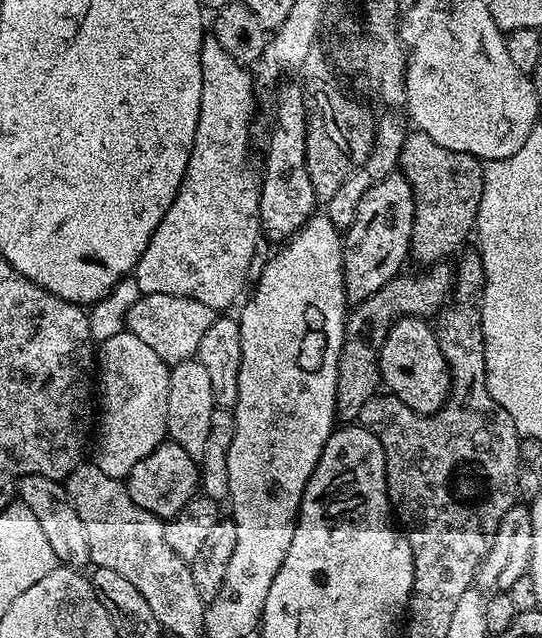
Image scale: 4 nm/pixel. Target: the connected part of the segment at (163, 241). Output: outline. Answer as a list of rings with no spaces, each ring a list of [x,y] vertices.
[[[212,36],[206,37],[201,46],[201,71],[203,92],[199,100],[199,124],[195,128],[187,172],[183,172],[183,180],[171,208],[167,208],[163,220],[159,220],[159,228],[155,228],[143,256],[137,261],[135,277],[142,294],[183,296],[199,300],[199,304],[207,304],[216,312],[225,312],[237,297],[242,297],[245,277],[257,254],[257,241],[263,238],[261,183],[258,171],[256,174],[249,167],[249,121],[253,118],[257,98],[253,95],[254,75],[227,56]]]

